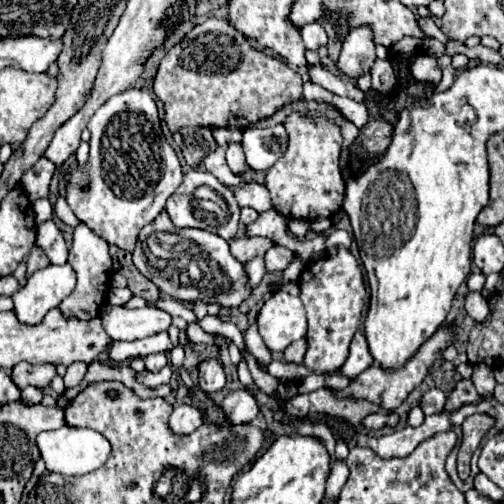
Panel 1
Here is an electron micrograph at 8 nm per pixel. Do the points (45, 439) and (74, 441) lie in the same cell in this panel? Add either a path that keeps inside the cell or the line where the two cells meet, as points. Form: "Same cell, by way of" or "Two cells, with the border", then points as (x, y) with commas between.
Same cell, by way of (60, 440)

